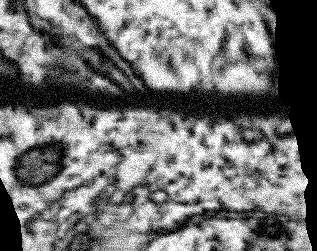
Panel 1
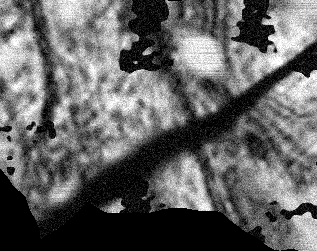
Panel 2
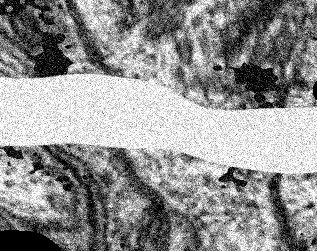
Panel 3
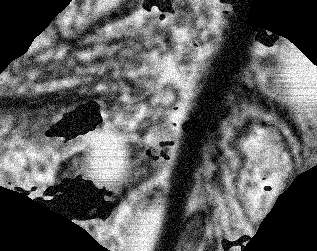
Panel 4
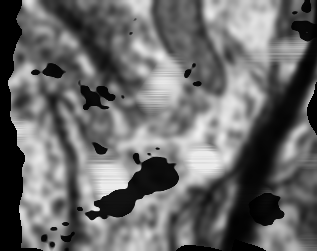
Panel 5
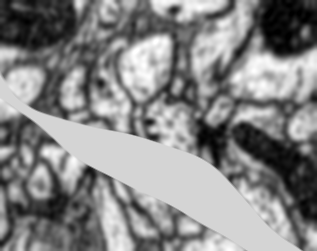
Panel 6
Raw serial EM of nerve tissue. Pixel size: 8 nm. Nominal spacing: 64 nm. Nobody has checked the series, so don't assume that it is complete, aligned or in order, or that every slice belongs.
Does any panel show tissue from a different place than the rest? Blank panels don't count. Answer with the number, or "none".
6

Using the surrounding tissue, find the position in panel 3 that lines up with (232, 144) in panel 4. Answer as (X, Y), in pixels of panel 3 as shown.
(50, 184)

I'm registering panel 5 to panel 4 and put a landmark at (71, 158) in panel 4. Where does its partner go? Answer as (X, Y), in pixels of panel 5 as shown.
(155, 23)

